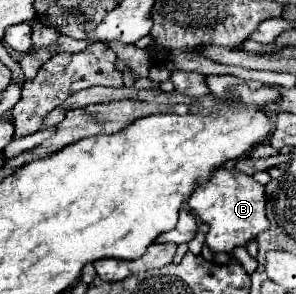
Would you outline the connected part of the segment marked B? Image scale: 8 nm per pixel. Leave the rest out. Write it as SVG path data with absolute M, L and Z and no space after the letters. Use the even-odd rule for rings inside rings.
M218 168L210 174L208 180L198 182L196 190L188 200L190 208L202 222L210 226L206 234L206 244L212 252L232 252L238 246L246 246L256 240L258 234L268 230L266 218L266 194L264 186L258 184L252 176L246 176L238 170Z

